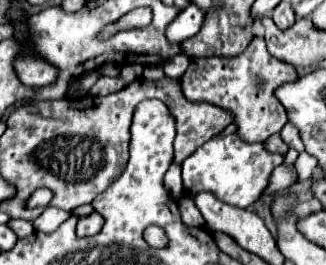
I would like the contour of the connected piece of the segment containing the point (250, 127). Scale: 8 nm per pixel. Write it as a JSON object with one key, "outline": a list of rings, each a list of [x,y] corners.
{"outline":[[[254,38],[248,50],[234,58],[192,58],[188,70],[180,78],[180,84],[188,102],[206,102],[228,110],[234,118],[236,134],[240,136],[240,140],[252,144],[264,142],[272,134],[280,132],[282,126],[288,122],[284,106],[276,98],[272,98],[274,88],[288,80],[296,80],[294,66],[274,58],[266,50],[264,38]]]}

